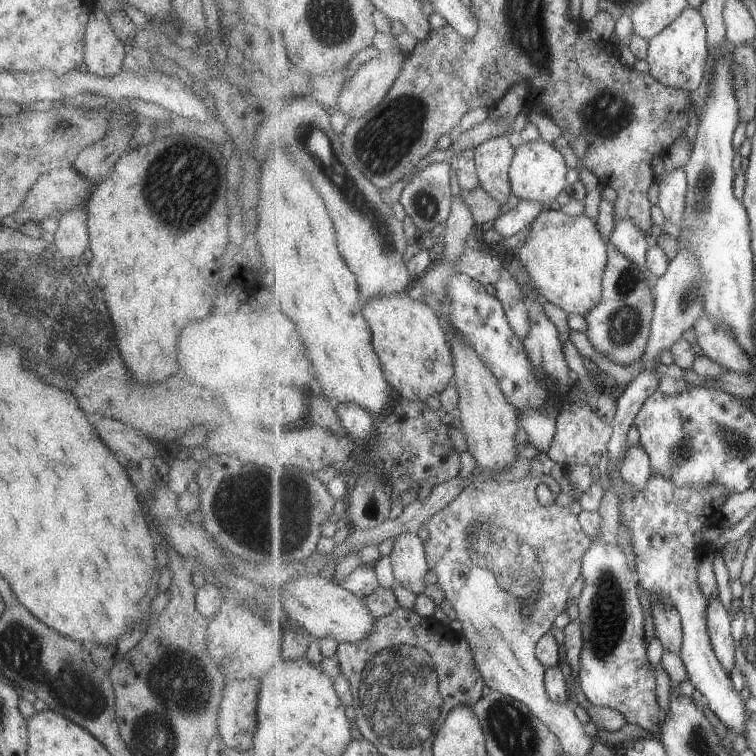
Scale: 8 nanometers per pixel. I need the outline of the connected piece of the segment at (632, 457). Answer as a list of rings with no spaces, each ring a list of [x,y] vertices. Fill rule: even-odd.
[[[640,443],[629,446],[621,470],[624,482],[643,490],[643,488],[647,488],[651,474],[651,458],[643,450],[643,446]]]

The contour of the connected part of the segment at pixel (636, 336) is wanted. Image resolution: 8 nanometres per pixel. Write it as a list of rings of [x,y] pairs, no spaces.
[[[599,201],[597,207],[597,230],[601,232],[607,244],[607,264],[603,276],[603,298],[601,304],[589,316],[589,340],[591,344],[621,366],[637,365],[645,354],[650,340],[652,323],[656,308],[654,288],[645,278],[645,272],[635,264],[627,254],[610,243],[610,234],[614,225],[614,206],[612,202]]]

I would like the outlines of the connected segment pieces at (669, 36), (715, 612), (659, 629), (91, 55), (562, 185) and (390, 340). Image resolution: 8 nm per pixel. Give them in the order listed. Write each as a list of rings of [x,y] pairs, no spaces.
[[[685,8],[682,16],[675,23],[665,28],[659,35],[649,41],[648,64],[650,74],[657,76],[663,84],[673,88],[685,88],[695,91],[701,86],[709,50],[707,46],[707,26],[699,9]]]
[[[718,597],[711,598],[707,619],[713,652],[717,654],[717,658],[729,672],[735,665],[735,638],[733,638],[731,626],[733,618]]]
[[[657,604],[657,606],[652,606],[652,615],[655,636],[661,642],[662,648],[680,655],[684,642],[684,632],[679,612],[675,608],[671,610],[663,604],[659,608],[659,604]]]
[[[100,9],[89,12],[83,36],[83,64],[95,76],[115,76],[122,70],[125,46],[113,34],[107,14]]]
[[[537,139],[517,145],[510,171],[512,194],[519,200],[530,200],[541,204],[553,203],[563,190],[568,189],[567,172],[569,169],[563,154],[545,140]]]
[[[406,292],[395,296],[375,296],[365,302],[364,314],[373,332],[373,345],[383,362],[386,378],[401,397],[409,400],[427,400],[429,396],[443,393],[456,376],[452,346],[444,332],[441,318],[425,301],[413,300]]]

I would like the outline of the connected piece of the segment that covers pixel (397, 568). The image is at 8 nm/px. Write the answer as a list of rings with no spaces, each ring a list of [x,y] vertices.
[[[403,532],[395,536],[395,544],[389,558],[392,560],[394,576],[405,584],[415,595],[425,592],[423,584],[425,574],[430,571],[427,561],[426,546],[417,532]]]

